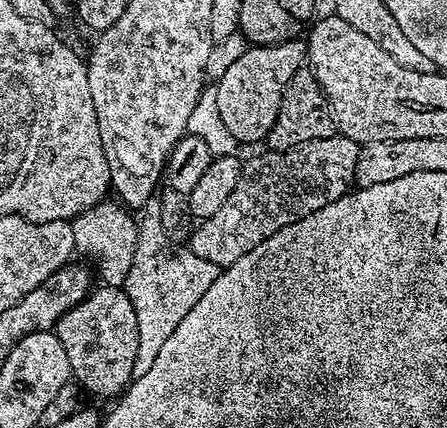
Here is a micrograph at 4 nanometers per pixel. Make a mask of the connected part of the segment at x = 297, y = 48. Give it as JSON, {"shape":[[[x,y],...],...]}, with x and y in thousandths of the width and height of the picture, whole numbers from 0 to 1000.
{"shape":[[[664,86],[640,91],[633,100],[566,105],[544,133],[510,154],[494,185],[483,187],[490,273],[499,273],[508,311],[517,311],[532,336],[600,327],[606,292],[615,292],[615,264],[624,264],[624,236],[633,236],[633,208],[642,208],[642,189],[676,164],[685,138],[685,103]]]}

